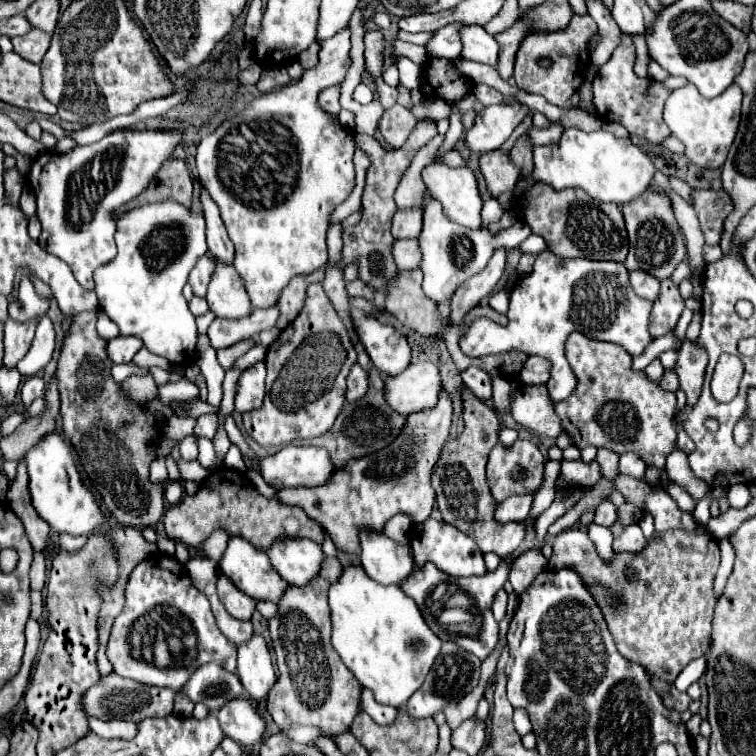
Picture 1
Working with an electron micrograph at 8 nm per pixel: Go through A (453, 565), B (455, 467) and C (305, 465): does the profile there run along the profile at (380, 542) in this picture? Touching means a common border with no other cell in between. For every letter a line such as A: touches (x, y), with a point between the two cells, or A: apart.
A: touches (412, 554)
B: apart
C: apart

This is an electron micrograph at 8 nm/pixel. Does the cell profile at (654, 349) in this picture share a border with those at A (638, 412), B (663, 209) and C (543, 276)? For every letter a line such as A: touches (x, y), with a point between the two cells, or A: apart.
A: touches (634, 367)
B: apart
C: touches (644, 348)

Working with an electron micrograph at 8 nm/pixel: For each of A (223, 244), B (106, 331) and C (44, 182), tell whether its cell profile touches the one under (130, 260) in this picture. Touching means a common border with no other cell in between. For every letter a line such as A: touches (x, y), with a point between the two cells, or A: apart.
A: touches (205, 231)
B: touches (111, 319)
C: touches (109, 260)

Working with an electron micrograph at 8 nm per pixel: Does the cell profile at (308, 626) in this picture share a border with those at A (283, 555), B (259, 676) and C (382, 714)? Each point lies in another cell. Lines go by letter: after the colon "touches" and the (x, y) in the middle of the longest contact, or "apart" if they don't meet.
A: touches (311, 578)
B: touches (274, 683)
C: touches (360, 698)

